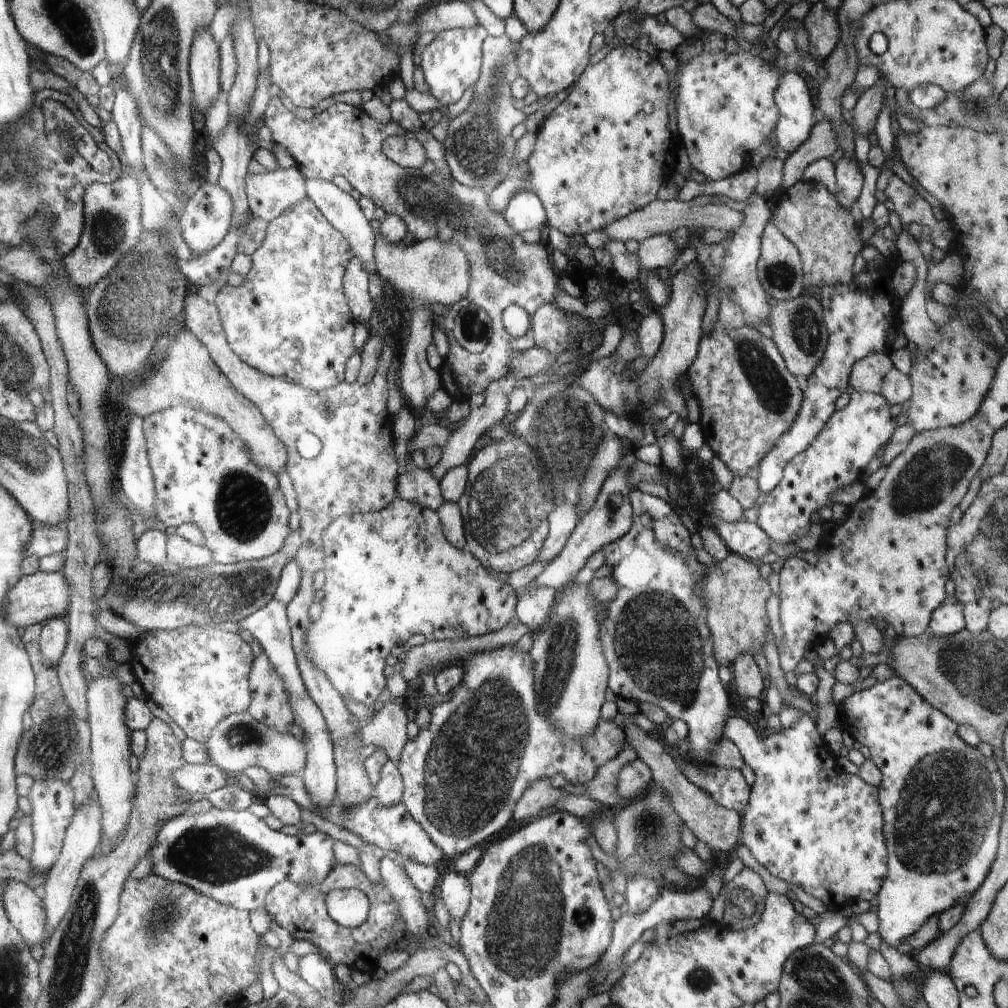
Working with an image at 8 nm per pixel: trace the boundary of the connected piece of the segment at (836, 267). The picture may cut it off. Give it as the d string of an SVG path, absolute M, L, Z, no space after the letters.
M800 180L794 187L784 190L775 201L771 223L801 254L804 293L812 295L813 286L822 288L836 283L848 284L854 275L854 258L864 248L861 227L852 217L850 209L841 207L836 196L818 181Z

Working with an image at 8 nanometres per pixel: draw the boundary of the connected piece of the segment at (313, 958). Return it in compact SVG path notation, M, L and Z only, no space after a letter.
M318 952L299 957L297 973L312 988L321 992L326 988L330 990L334 984L337 984L337 978L334 978L334 968Z

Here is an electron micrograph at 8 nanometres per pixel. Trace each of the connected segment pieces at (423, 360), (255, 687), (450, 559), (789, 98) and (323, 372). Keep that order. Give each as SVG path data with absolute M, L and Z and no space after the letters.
M375 233L375 270L379 276L390 282L398 290L402 300L411 314L410 335L404 348L404 354L397 366L400 368L400 388L403 394L404 402L412 408L425 408L427 400L436 392L438 388L444 385L443 373L435 371L427 361L427 346L432 342L432 324L433 312L432 306L436 304L453 305L460 299L463 299L468 292L468 284L471 281L469 275L469 258L465 250L457 244L450 243L449 239L439 237L429 237L428 240L415 240L408 245L404 243L391 243L380 233Z
M264 652L256 658L252 667L251 688L251 715L265 725L277 728L281 733L290 732L295 722L290 693Z
M399 498L388 504L382 511L341 516L323 531L322 537L323 551L326 553L326 566L323 568L325 583L323 585L324 596L321 601L322 612L317 620L311 622L307 636L307 652L310 660L328 676L342 697L351 698L354 702L371 707L386 688L386 676L384 676L386 658L390 656L394 646L402 645L402 642L408 640L412 634L424 634L426 640L431 641L464 639L499 631L515 618L518 592L514 590L514 587L486 572L481 562L470 551L457 549L447 539L442 521L438 520L436 511L420 503L408 502L406 499Z
M788 71L774 89L778 107L775 132L780 146L788 154L803 145L815 126L812 116L813 101L804 79L795 72Z
M306 198L301 203L289 206L278 218L267 224L266 234L260 248L254 254L251 254L251 269L243 277L244 284L237 287L226 284L217 293L213 304L219 309L224 332L227 335L231 348L242 360L251 365L252 368L259 369L260 372L268 373L270 376L279 379L294 381L296 384L313 391L323 391L344 382L346 379L346 362L350 362L351 356L356 354L356 348L352 344L354 318L352 318L353 314L350 314L350 310L348 310L349 304L346 304L347 295L344 294L342 288L347 268L355 257L355 251L351 247L350 242L335 225L326 220L326 217L320 212L320 209L314 202Z

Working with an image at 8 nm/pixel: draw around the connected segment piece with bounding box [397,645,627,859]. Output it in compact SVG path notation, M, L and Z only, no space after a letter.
M506 645L497 649L470 653L466 655L460 663L463 662L464 674L463 680L455 689L455 693L450 700L440 704L434 704L429 707L431 712L430 724L428 728L420 729L419 733L413 739L408 739L401 752L401 757L397 763L401 774L403 791L401 801L406 805L416 822L424 828L431 837L432 842L442 849L444 855L451 859L457 858L463 853L467 853L476 844L488 840L496 832L504 830L504 827L514 818L516 803L522 798L524 791L531 787L532 783L538 779L550 779L554 774L562 774L566 780L572 784L588 784L596 776L598 768L610 760L614 760L622 750L627 747L626 729L614 723L613 718L604 718L600 720L595 730L587 736L586 739L571 739L568 735L563 735L559 728L547 719L539 710L538 693L535 692L535 663L532 657L527 653L517 650L514 645Z

